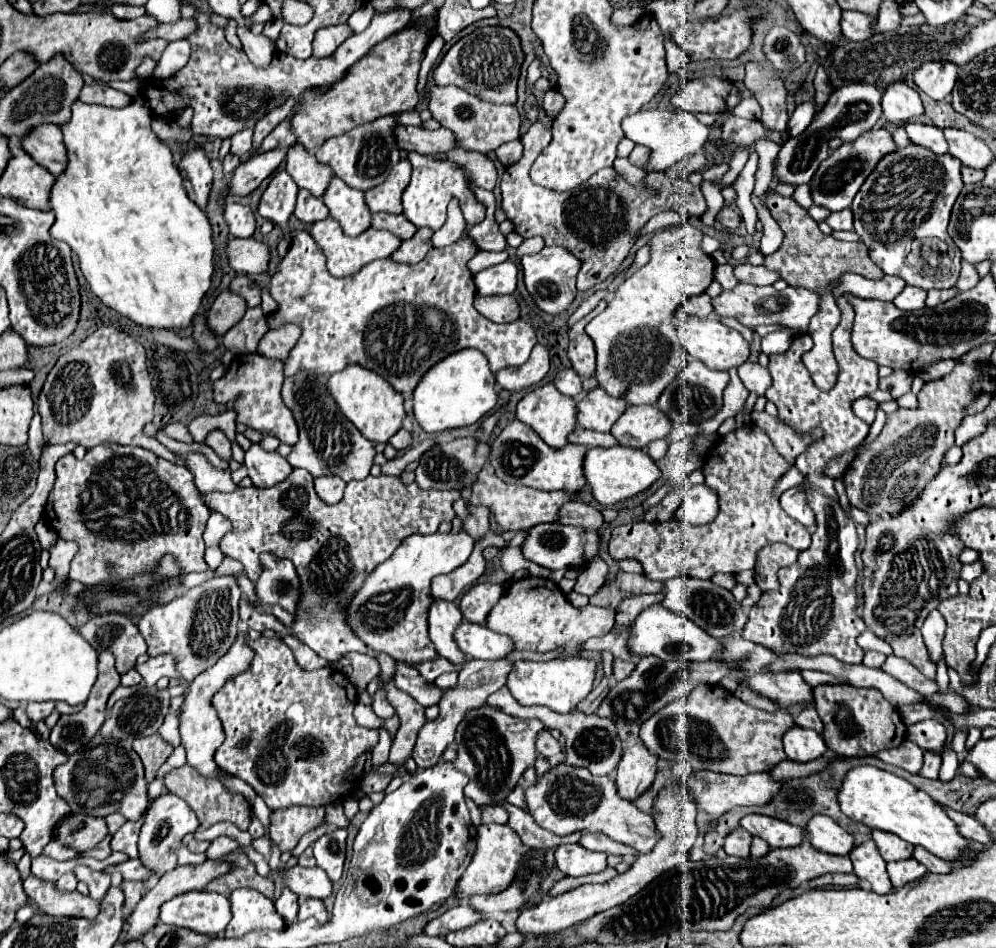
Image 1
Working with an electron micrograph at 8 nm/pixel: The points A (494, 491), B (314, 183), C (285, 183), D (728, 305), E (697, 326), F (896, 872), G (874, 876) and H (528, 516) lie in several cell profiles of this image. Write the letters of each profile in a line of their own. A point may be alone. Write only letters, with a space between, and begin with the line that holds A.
A H
B
C
D
E
F
G

